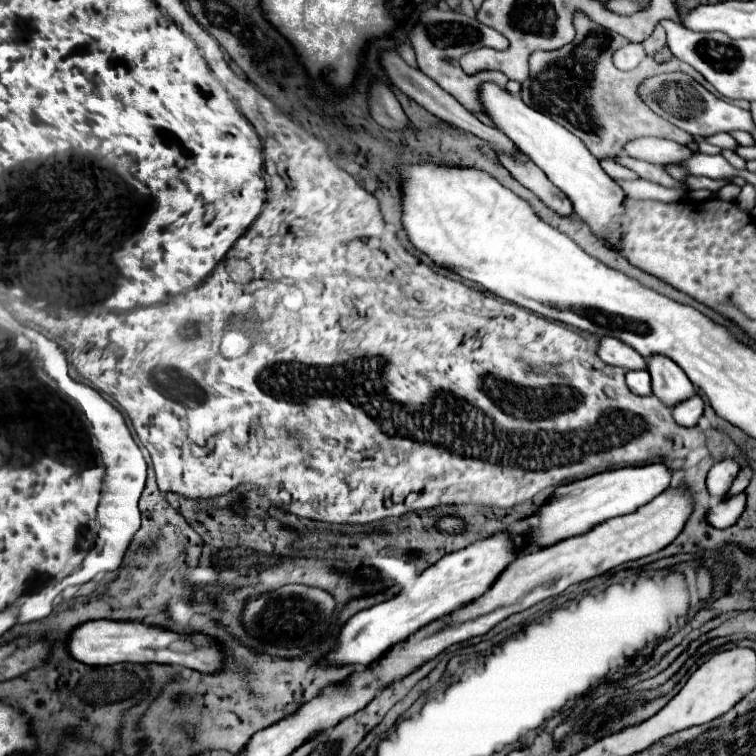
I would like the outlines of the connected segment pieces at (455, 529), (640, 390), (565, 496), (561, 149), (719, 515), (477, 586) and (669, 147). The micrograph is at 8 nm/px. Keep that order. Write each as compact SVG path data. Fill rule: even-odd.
M444 515L434 523L434 529L444 535L458 535L466 531L466 521L458 515Z
M628 371L626 383L628 383L628 389L636 395L650 395L652 393L650 373L646 373L646 371Z
M654 463L644 467L604 471L568 485L560 485L554 491L554 497L538 509L538 513L534 515L538 521L532 521L528 529L536 529L536 541L548 547L576 533L584 533L584 529L592 529L596 521L606 521L608 517L618 517L620 513L634 513L640 505L646 505L648 501L658 497L666 487L670 487L670 475L670 469L660 463Z
M494 83L480 85L478 99L494 127L502 131L520 151L524 151L546 173L546 177L568 195L574 213L590 225L598 239L606 243L616 243L622 239L622 225L616 211L620 209L620 201L624 201L624 191L604 173L598 159L582 145L582 141L578 141L568 129L552 121L548 115L528 107L518 95L512 95Z
M744 493L732 495L728 501L716 503L706 511L706 523L716 529L726 529L738 521L742 511L744 511Z
M504 531L500 535L480 539L448 557L442 557L438 563L430 565L420 575L420 579L414 585L406 587L398 597L356 613L342 627L338 645L328 655L328 659L348 661L362 667L370 665L372 661L376 661L376 657L380 657L380 653L384 653L384 649L390 649L390 645L396 645L408 639L412 633L416 633L430 621L450 615L454 609L464 607L476 601L478 597L482 597L496 583L502 571L526 551L528 551L528 545L516 543L514 535L510 531Z
M660 137L632 139L632 141L628 141L628 145L624 145L624 151L626 151L626 155L630 155L634 159L642 159L642 161L656 163L656 165L678 163L692 155L692 151L686 145L680 145L680 143L674 143L668 139L660 139Z

